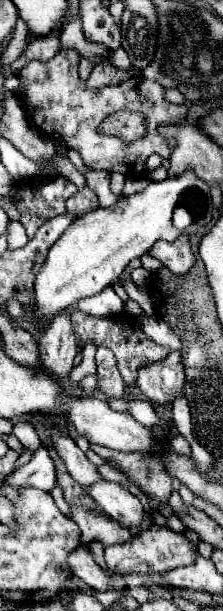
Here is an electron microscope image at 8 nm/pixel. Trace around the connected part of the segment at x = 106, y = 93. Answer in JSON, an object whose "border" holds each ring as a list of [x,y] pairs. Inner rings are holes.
{"border":[[[64,48],[60,50],[52,60],[32,60],[28,66],[24,66],[18,74],[20,86],[16,90],[18,96],[22,96],[30,116],[36,122],[36,130],[42,138],[48,140],[60,140],[68,148],[76,150],[84,164],[90,170],[106,170],[106,172],[122,172],[132,174],[138,166],[138,176],[146,172],[146,158],[150,154],[160,154],[162,158],[170,156],[172,142],[164,140],[158,134],[158,124],[172,124],[182,120],[188,114],[186,106],[176,106],[164,100],[164,88],[160,84],[152,84],[142,80],[142,76],[130,78],[116,86],[104,86],[104,88],[88,88],[84,80],[78,76],[78,60],[80,54],[76,50]],[[112,112],[142,112],[146,116],[146,136],[134,142],[126,142],[118,136],[106,136],[98,128],[100,124],[112,114]]]}

